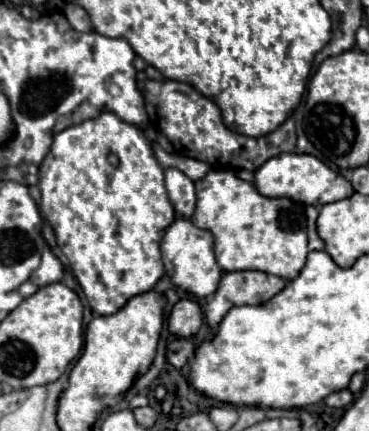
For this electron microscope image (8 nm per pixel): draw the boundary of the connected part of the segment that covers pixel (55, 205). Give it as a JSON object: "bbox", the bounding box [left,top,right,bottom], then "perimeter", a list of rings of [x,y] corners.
{"bbox":[39,111,175,315],"perimeter":[[[101,111],[97,117],[91,117],[91,119],[85,119],[77,125],[71,125],[59,133],[55,133],[53,137],[53,143],[51,143],[51,149],[49,149],[47,157],[43,159],[43,165],[41,165],[41,179],[39,179],[39,189],[41,189],[41,213],[43,217],[49,221],[49,225],[53,227],[55,231],[55,239],[57,239],[57,245],[59,249],[65,253],[65,257],[69,259],[69,265],[71,273],[81,285],[91,309],[95,315],[111,315],[115,313],[119,307],[123,307],[127,303],[127,299],[131,299],[133,295],[139,295],[139,293],[145,293],[149,289],[155,287],[155,283],[161,279],[161,275],[165,273],[163,269],[163,261],[161,261],[161,251],[159,251],[159,241],[161,241],[161,235],[163,231],[167,229],[167,225],[175,219],[175,211],[173,211],[173,205],[167,197],[167,189],[165,189],[165,183],[163,183],[163,167],[159,167],[159,161],[155,159],[155,151],[153,151],[153,145],[151,141],[145,137],[143,129],[141,127],[135,127],[123,119],[119,119],[113,111]]]}

